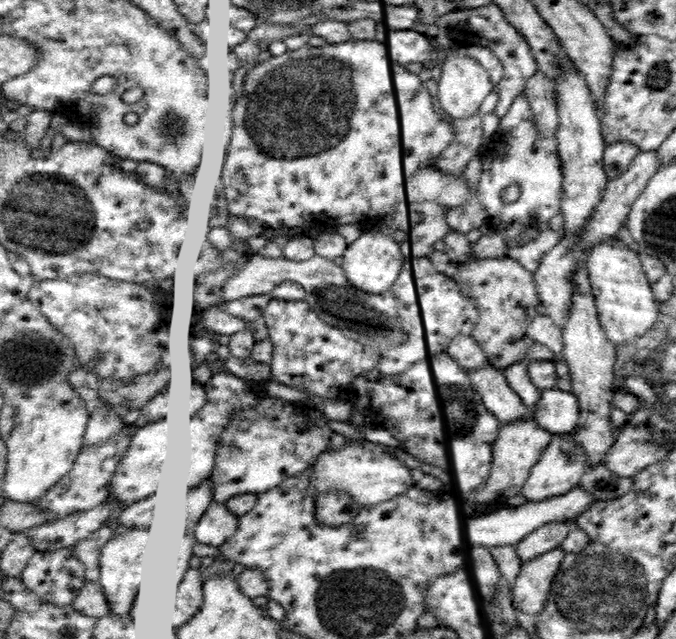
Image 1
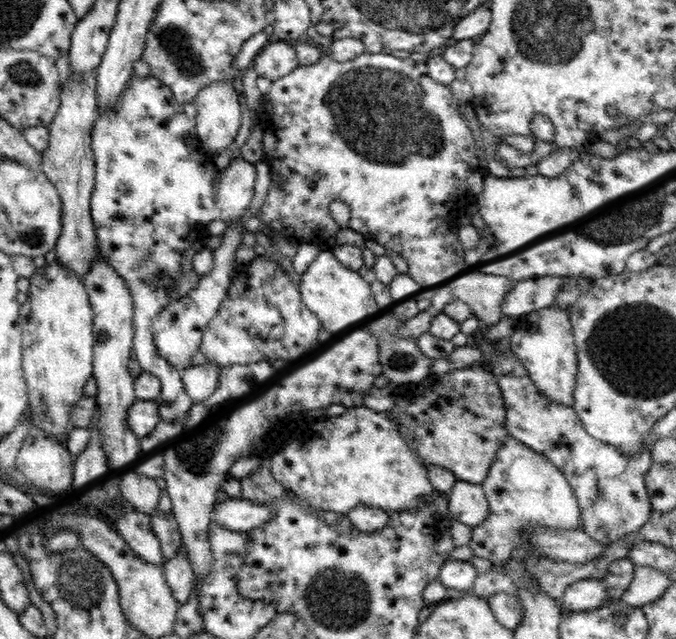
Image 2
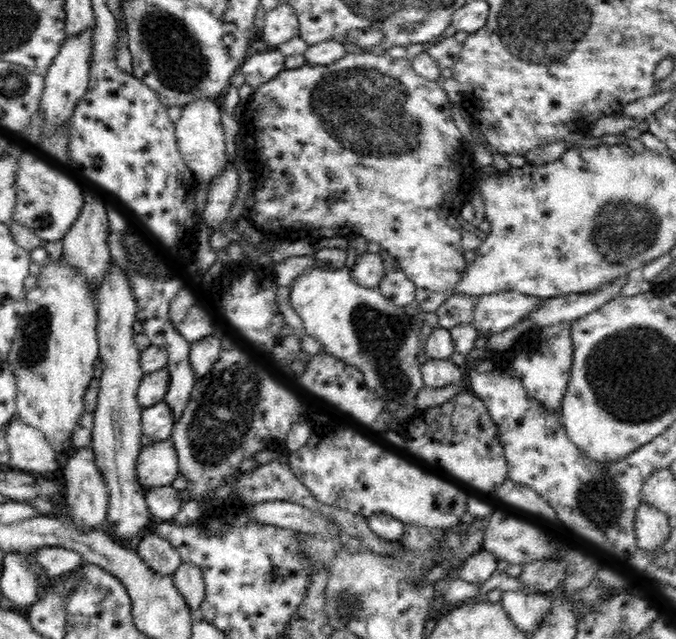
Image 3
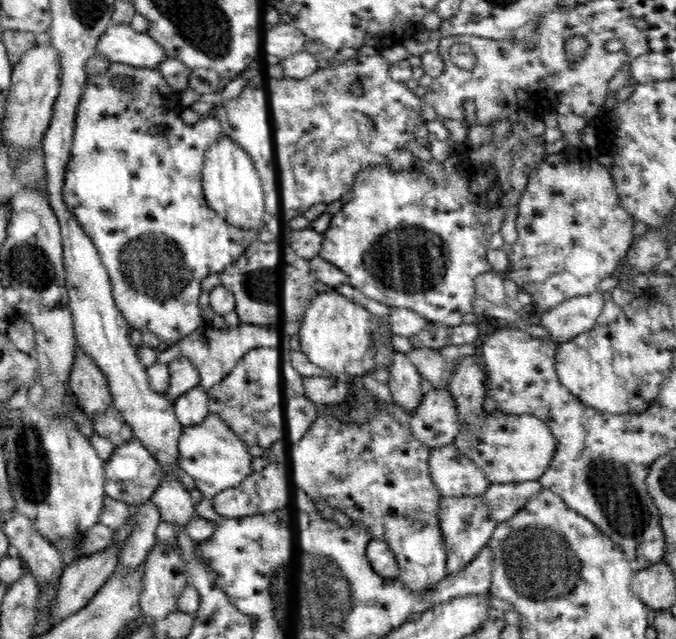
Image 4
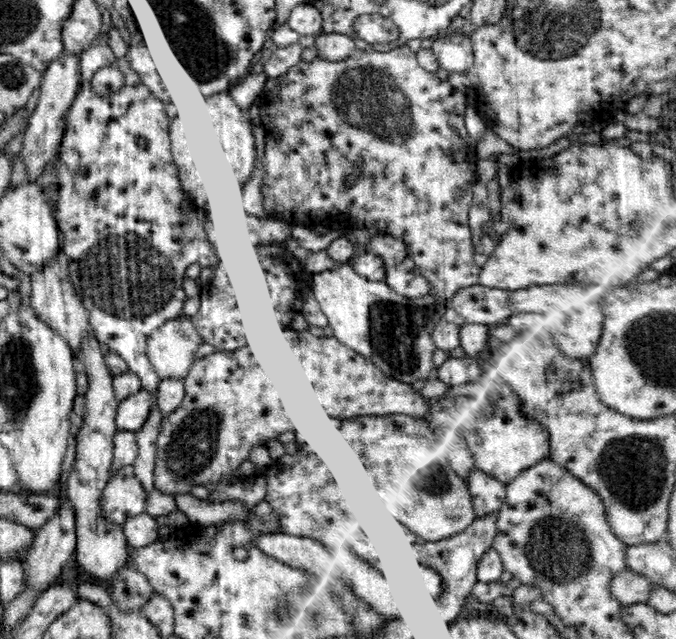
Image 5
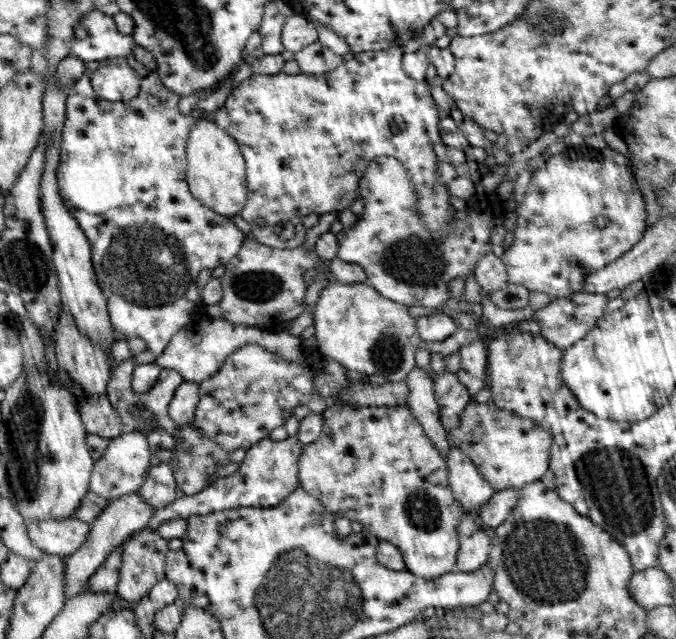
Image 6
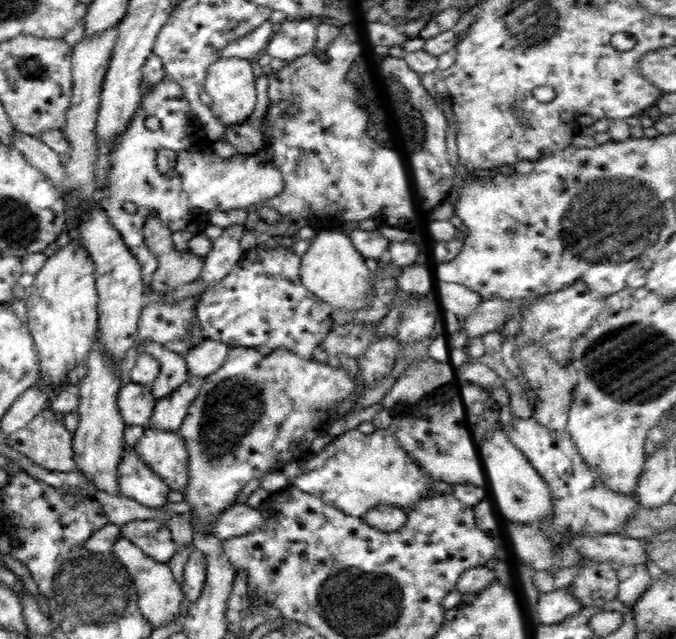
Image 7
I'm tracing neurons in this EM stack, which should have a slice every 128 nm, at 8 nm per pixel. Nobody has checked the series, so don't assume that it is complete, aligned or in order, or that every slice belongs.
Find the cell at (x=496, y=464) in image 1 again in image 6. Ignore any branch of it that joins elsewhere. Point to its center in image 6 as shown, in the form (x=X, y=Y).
(x=127, y=516)

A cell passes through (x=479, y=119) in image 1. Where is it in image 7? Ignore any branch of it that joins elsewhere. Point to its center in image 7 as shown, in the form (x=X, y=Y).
(x=246, y=137)

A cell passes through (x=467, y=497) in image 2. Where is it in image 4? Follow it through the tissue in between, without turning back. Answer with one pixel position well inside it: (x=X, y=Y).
(x=456, y=476)

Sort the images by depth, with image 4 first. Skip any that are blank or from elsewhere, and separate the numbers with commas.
4, 6, 5, 3, 2, 7, 1

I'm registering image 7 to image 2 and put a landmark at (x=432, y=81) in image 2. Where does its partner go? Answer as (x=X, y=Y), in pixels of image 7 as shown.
(x=406, y=76)

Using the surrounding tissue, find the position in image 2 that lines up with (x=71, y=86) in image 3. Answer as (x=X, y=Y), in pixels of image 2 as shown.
(x=82, y=77)

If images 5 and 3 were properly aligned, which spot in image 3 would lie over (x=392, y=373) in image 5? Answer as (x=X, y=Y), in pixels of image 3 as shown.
(x=377, y=387)

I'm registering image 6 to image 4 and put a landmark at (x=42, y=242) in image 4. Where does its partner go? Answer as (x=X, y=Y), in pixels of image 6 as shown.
(x=35, y=242)

